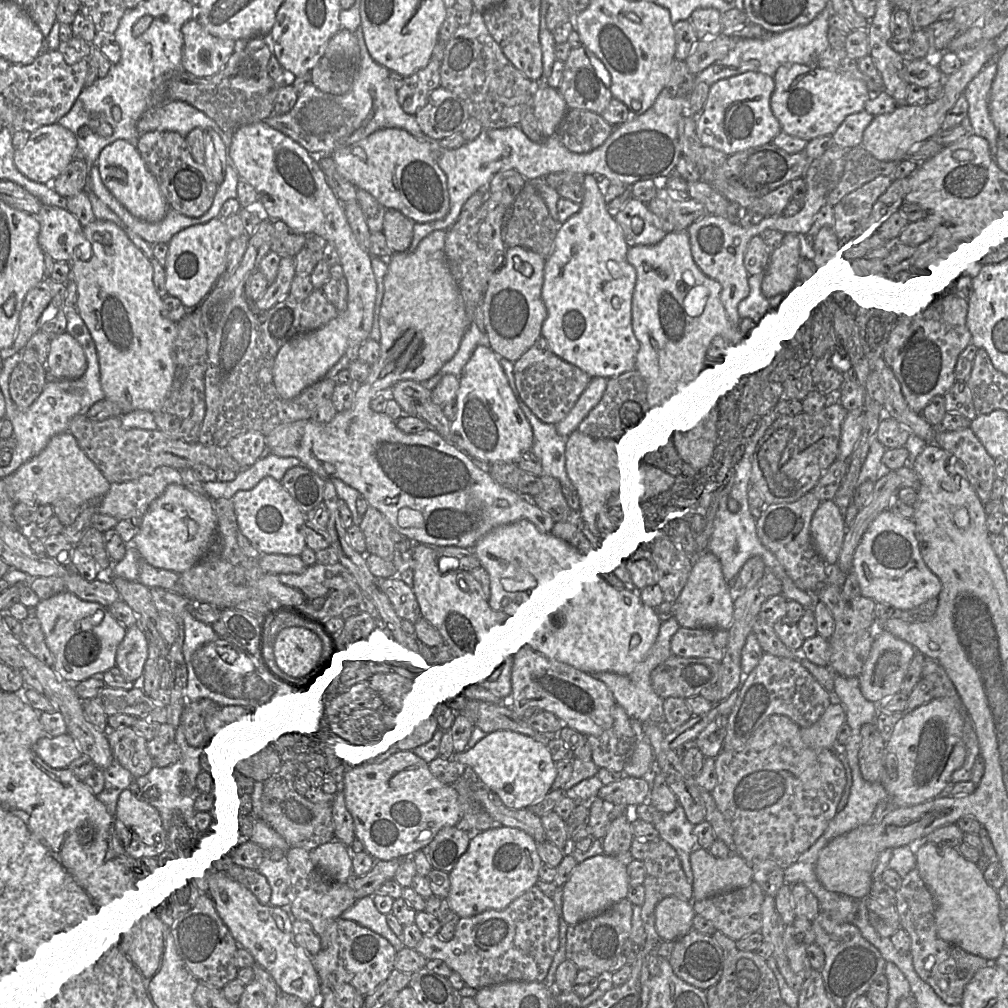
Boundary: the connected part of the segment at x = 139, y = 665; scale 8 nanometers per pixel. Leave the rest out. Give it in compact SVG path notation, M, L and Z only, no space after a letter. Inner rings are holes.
M138 626L127 629L118 647L116 665L132 682L140 683L148 658L148 639Z

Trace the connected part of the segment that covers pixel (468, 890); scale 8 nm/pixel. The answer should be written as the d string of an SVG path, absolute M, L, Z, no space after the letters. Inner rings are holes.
M498 826L470 833L466 850L448 873L449 905L460 917L472 917L487 910L503 910L536 885L541 864L537 843L521 829Z

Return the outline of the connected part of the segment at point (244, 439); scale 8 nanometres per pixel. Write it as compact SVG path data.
M247 431L233 437L226 446L228 453L242 468L248 468L260 459L266 437L257 431Z

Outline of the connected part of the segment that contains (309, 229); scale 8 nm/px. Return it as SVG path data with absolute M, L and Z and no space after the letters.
M264 121L245 125L232 134L228 157L240 179L247 181L259 194L269 217L283 221L289 228L299 234L318 234L333 244L340 257L339 264L343 268L347 282L347 308L325 326L294 336L278 351L273 366L273 383L281 398L289 400L297 397L305 388L324 378L327 372L346 354L349 348L362 345L370 338L373 324L377 284L371 265L371 254L358 244L346 218L343 203L339 201L317 162L306 149L282 132L270 127Z

